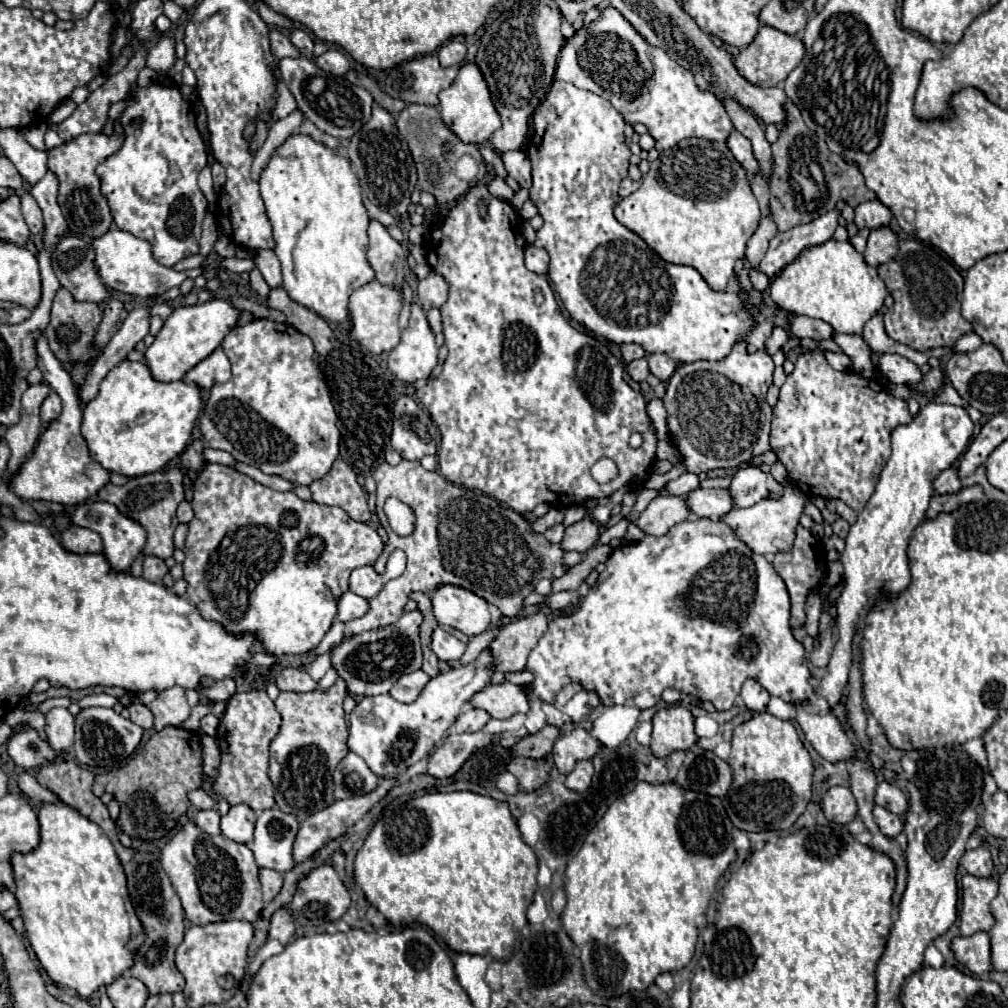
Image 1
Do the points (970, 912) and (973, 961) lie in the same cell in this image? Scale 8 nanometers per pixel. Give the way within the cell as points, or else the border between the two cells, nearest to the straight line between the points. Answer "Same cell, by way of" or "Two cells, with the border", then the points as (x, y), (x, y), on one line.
Two cells, with the border (960, 935), (962, 935), (962, 937), (969, 937), (980, 931), (985, 931), (989, 933)

